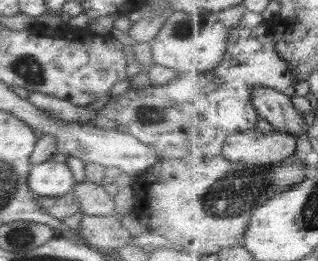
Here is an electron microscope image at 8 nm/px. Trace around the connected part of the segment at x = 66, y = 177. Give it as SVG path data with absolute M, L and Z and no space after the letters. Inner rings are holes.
M51 159L31 165L26 183L34 195L43 198L63 196L75 185L67 165Z

